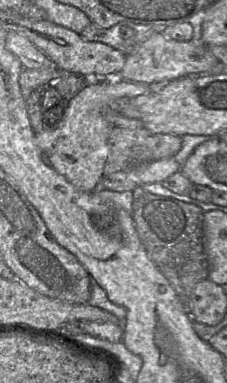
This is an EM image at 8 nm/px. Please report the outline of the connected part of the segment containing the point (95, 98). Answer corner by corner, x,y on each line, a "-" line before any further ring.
120,78
93,80
85,84
69,102
61,125
52,131
36,133
36,144
49,164
70,183
83,192
97,191
107,161
108,139
113,127
104,117
104,107
121,98
135,98
151,91
151,87
161,87
165,83
144,84

